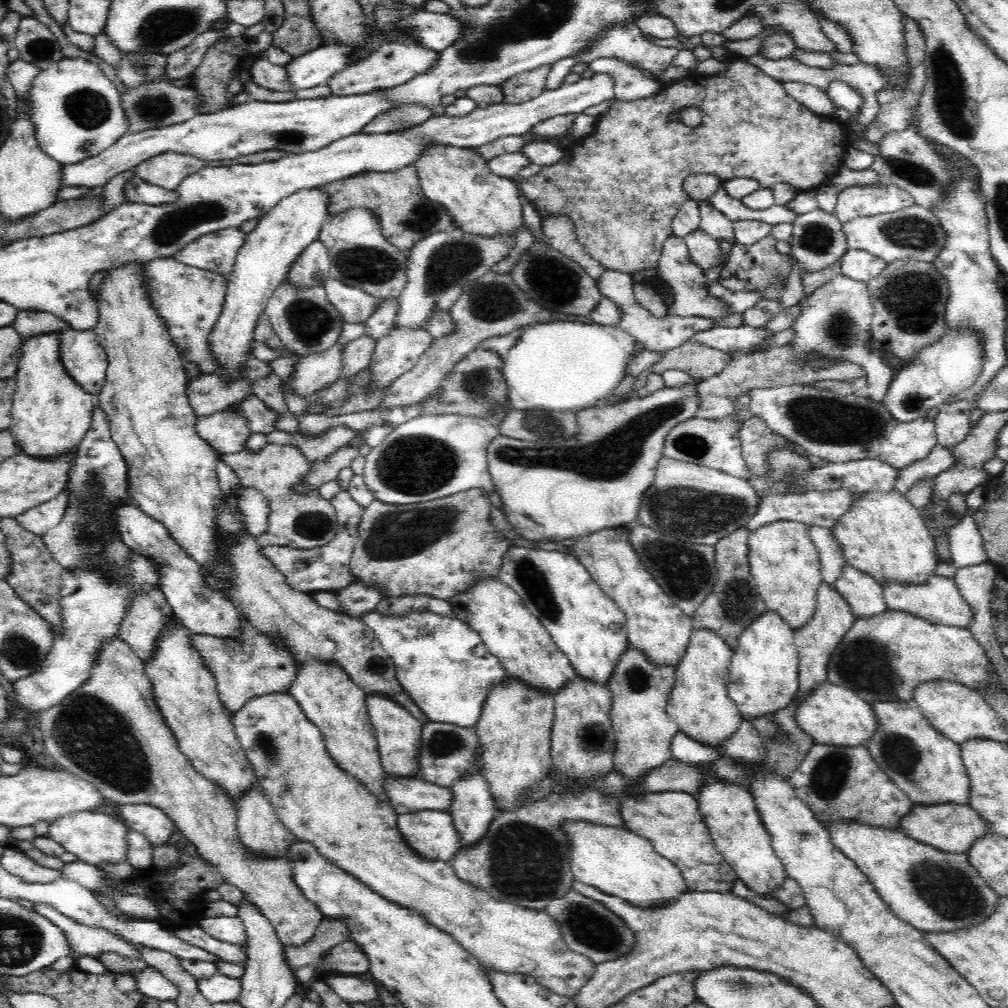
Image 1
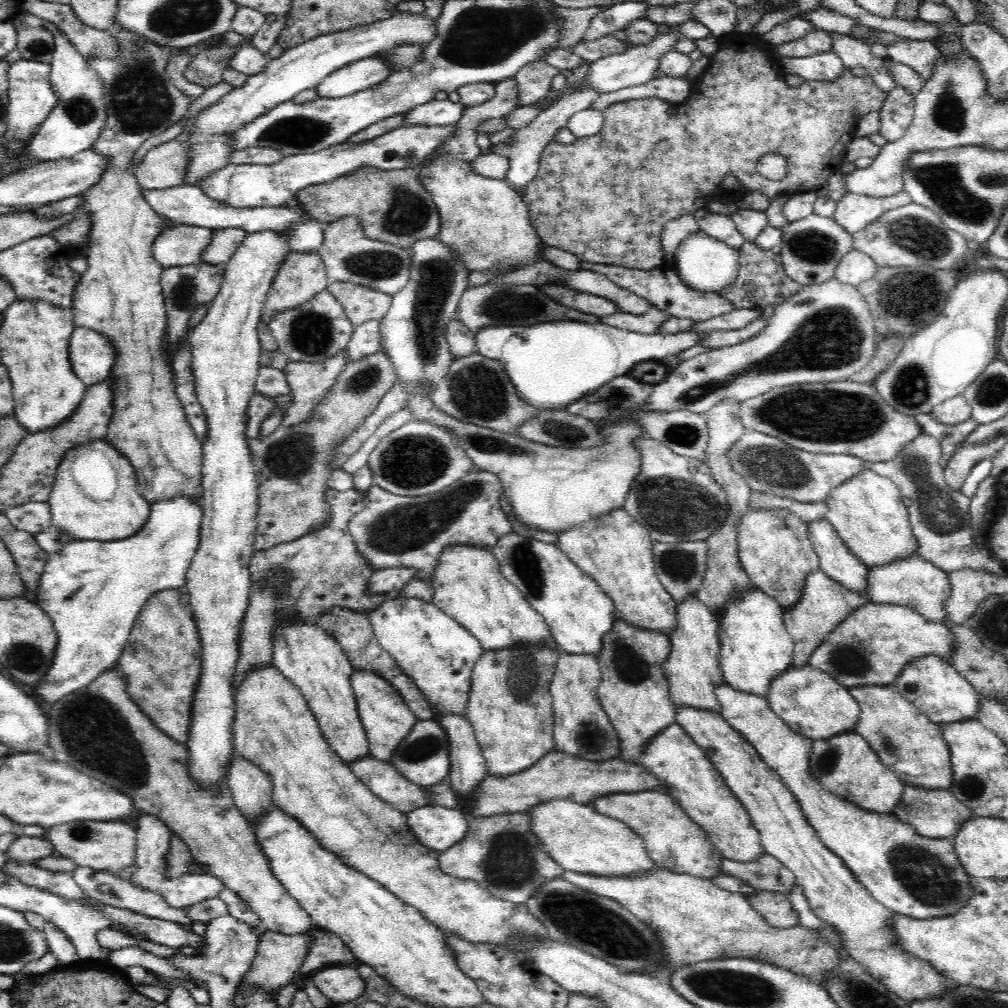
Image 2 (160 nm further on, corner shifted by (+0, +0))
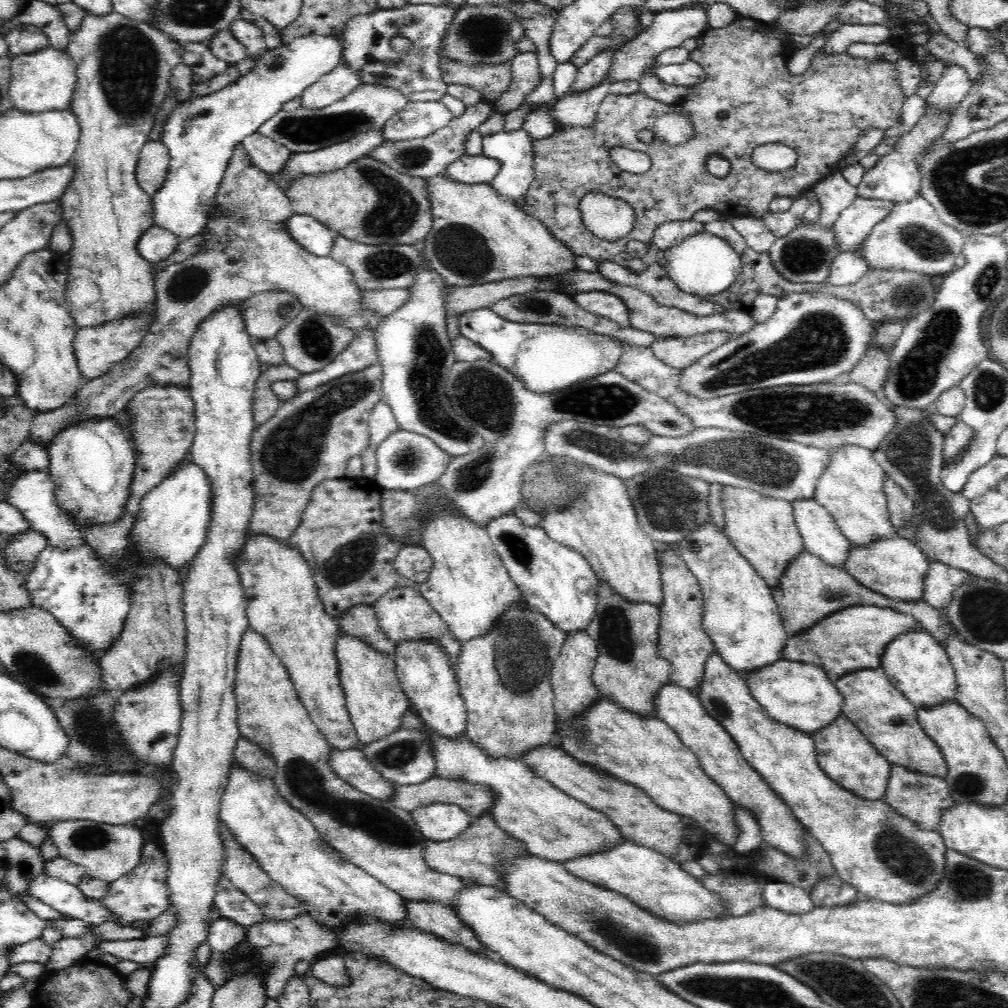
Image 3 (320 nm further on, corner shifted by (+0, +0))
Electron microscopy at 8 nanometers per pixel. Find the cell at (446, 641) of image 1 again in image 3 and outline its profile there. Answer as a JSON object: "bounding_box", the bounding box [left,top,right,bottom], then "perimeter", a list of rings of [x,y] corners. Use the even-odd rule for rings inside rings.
{"bounding_box":[373,586,463,666],"perimeter":[[[396,586],[396,588],[392,588],[392,590],[384,594],[383,597],[380,597],[373,604],[373,607],[376,609],[382,631],[395,644],[407,639],[426,639],[427,637],[438,639],[449,654],[451,665],[456,666],[458,654],[462,651],[463,644],[452,637],[448,627],[446,627],[446,623],[442,621],[440,615],[432,608],[418,588]]]}

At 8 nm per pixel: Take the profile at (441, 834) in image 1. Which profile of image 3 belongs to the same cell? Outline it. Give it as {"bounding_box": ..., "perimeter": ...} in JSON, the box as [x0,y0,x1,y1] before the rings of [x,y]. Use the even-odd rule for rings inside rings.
{"bounding_box":[411,802,472,842],"perimeter":[[[436,802],[421,806],[411,812],[420,832],[438,842],[456,838],[472,822],[472,817],[460,806],[447,802]]]}

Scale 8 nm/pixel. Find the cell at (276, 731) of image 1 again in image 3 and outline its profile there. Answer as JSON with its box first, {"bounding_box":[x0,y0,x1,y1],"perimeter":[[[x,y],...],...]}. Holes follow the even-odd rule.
{"bounding_box":[234,628,464,904],"perimeter":[[[248,628],[243,635],[242,641],[240,642],[240,651],[238,651],[238,660],[236,660],[236,678],[234,678],[234,697],[236,697],[236,718],[238,728],[241,734],[247,736],[252,742],[261,744],[262,748],[265,748],[276,760],[278,770],[276,776],[273,778],[276,788],[280,793],[280,796],[286,802],[292,806],[293,809],[300,811],[312,824],[318,829],[318,832],[322,835],[322,838],[338,853],[342,854],[344,860],[359,866],[362,870],[365,870],[370,876],[377,878],[384,886],[387,886],[390,890],[396,891],[401,897],[407,898],[407,900],[431,900],[431,902],[443,902],[444,904],[454,904],[456,900],[456,894],[458,890],[464,886],[464,881],[461,877],[452,878],[449,874],[442,874],[436,872],[436,870],[430,868],[424,861],[424,838],[425,836],[420,832],[420,829],[416,826],[415,820],[412,818],[411,813],[400,809],[400,807],[394,806],[390,801],[385,799],[377,799],[368,796],[360,792],[354,787],[349,786],[346,782],[343,782],[337,775],[332,771],[332,767],[328,765],[328,754],[330,754],[330,744],[327,738],[319,731],[316,723],[310,718],[306,707],[300,702],[298,693],[294,688],[294,683],[290,679],[290,675],[284,666],[284,663],[280,660],[280,657],[272,651],[268,641],[253,628]]]}

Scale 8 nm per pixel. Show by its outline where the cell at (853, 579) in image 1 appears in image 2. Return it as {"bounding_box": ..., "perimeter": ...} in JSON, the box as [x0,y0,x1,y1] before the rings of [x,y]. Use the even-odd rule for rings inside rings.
{"bounding_box":[807,518,868,594],"perimeter":[[[822,518],[807,526],[810,543],[819,557],[820,570],[846,588],[866,594],[868,568],[844,545],[832,524]]]}

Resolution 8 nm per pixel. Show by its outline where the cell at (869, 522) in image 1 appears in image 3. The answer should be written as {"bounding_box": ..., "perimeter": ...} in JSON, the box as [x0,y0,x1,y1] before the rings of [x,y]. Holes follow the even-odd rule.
{"bounding_box":[813,444,897,545],"perimeter":[[[840,444],[828,451],[828,466],[816,480],[813,498],[835,521],[852,545],[868,545],[883,537],[897,537],[887,510],[886,495],[882,493],[885,470],[874,458],[873,451],[855,444]]]}

